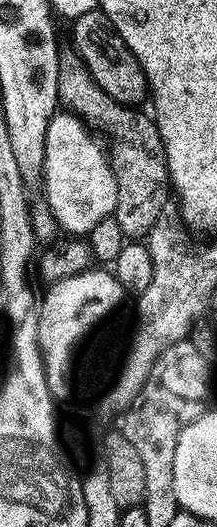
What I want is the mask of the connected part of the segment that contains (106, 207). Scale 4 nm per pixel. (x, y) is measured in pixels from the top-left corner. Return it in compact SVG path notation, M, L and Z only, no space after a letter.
M65 110L51 118L46 131L44 200L57 227L78 238L85 237L92 226L96 226L96 222L100 222L105 216L114 215L116 206L116 182L110 169L110 161L103 145L98 145L93 138L95 139L91 129Z

